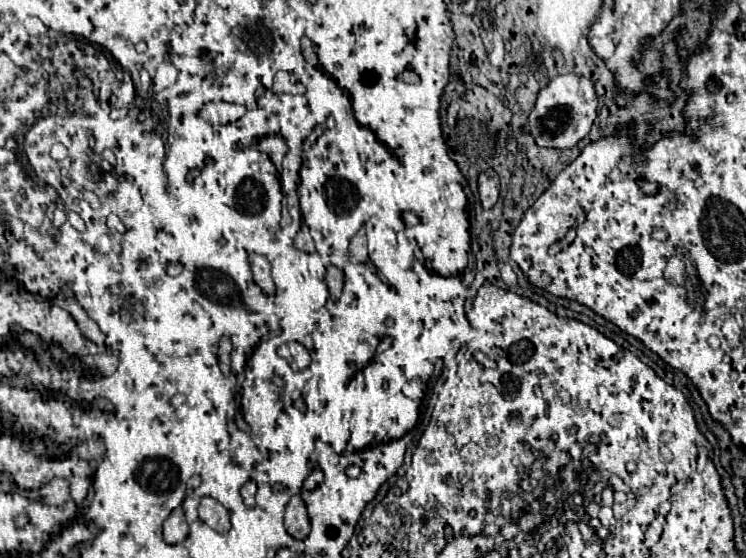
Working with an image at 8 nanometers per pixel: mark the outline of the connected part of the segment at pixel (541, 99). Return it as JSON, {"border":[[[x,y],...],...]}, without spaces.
{"border":[[[559,75],[539,91],[537,103],[529,113],[527,127],[539,147],[571,149],[583,137],[589,135],[595,117],[597,117],[597,95],[593,81],[577,75]]]}

